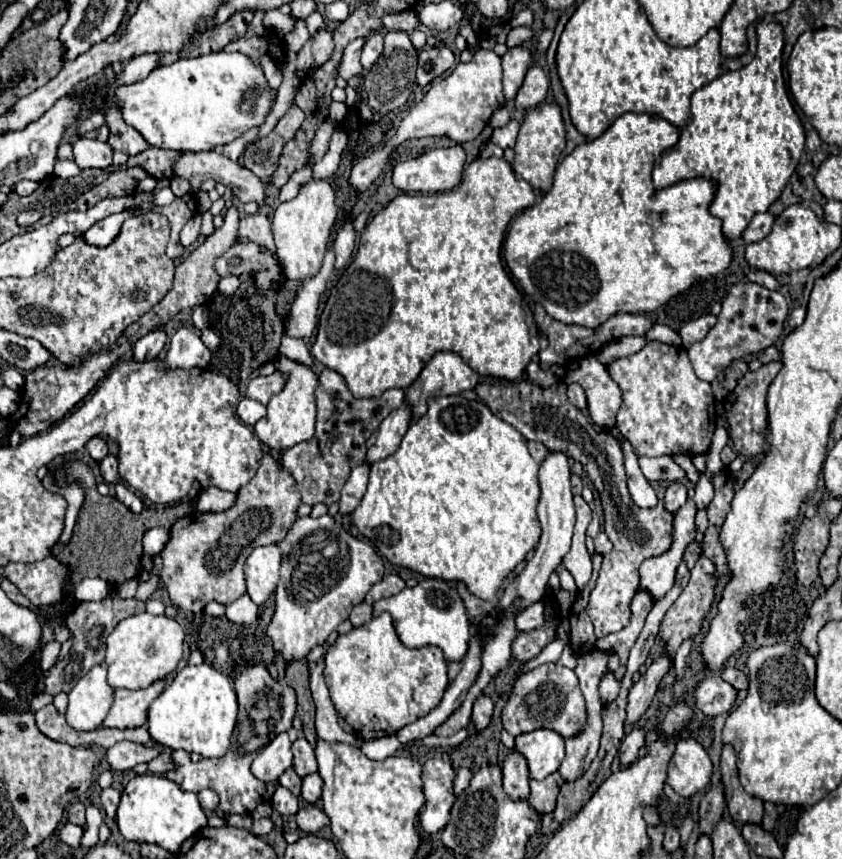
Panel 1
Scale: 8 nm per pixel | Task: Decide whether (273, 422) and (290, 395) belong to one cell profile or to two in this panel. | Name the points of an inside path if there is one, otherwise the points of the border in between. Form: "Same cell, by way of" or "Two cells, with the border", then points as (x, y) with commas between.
Same cell, by way of (280, 411)

